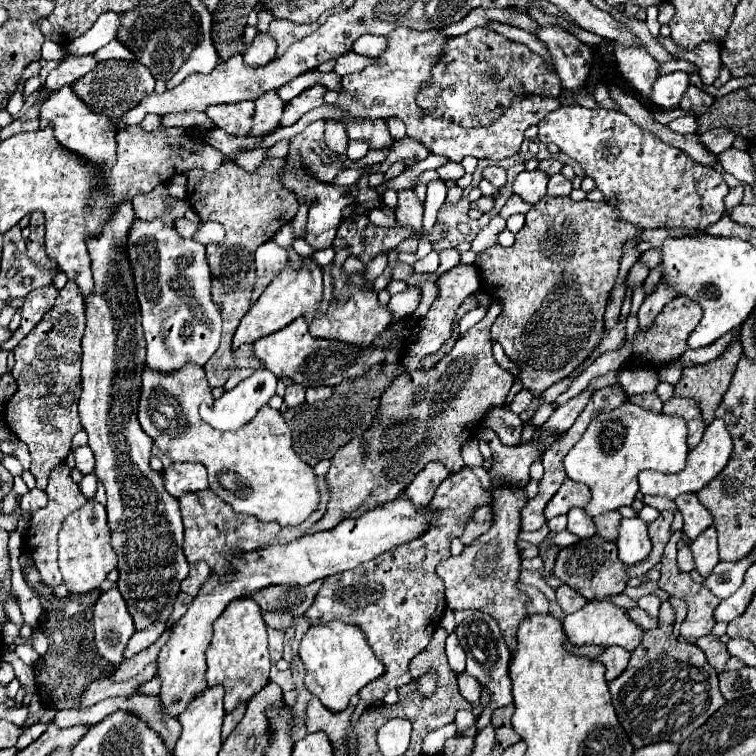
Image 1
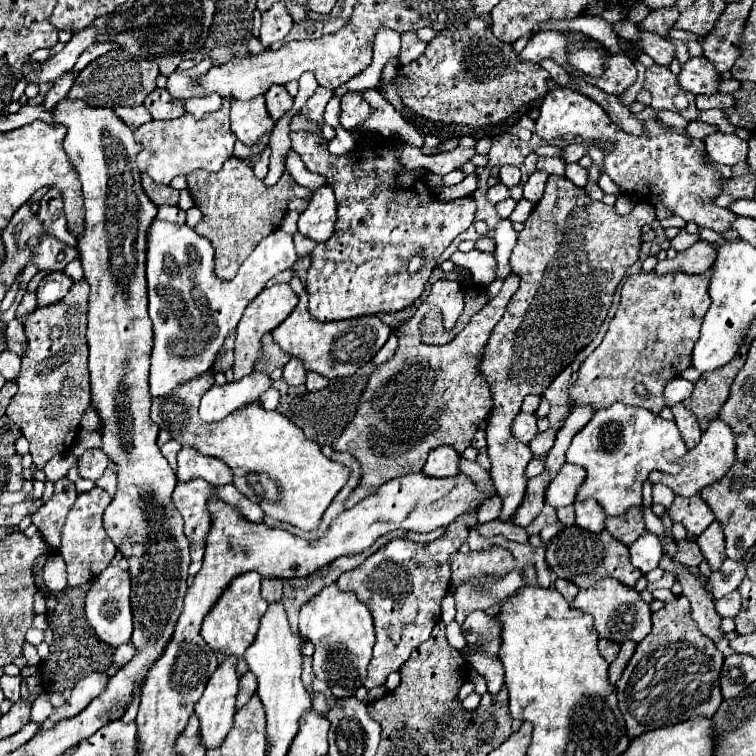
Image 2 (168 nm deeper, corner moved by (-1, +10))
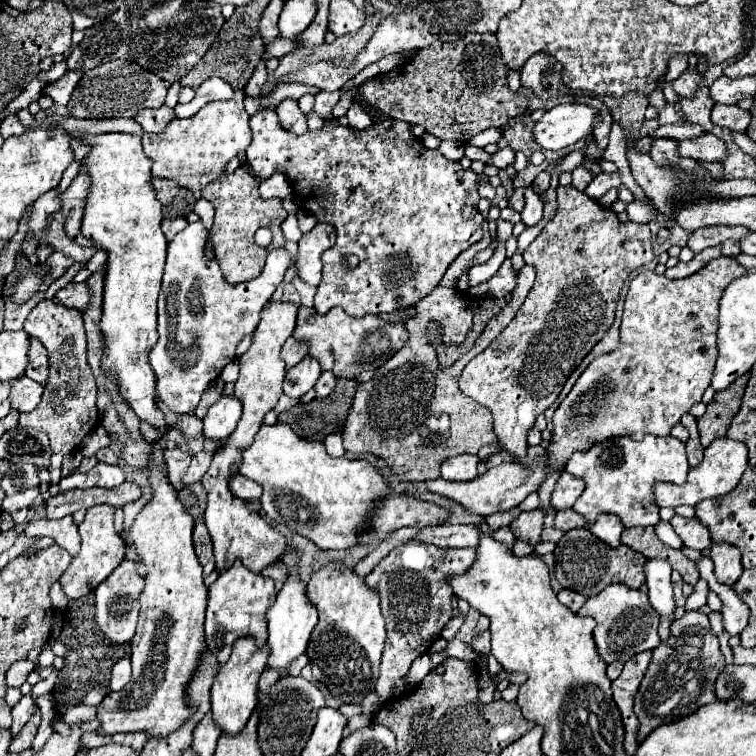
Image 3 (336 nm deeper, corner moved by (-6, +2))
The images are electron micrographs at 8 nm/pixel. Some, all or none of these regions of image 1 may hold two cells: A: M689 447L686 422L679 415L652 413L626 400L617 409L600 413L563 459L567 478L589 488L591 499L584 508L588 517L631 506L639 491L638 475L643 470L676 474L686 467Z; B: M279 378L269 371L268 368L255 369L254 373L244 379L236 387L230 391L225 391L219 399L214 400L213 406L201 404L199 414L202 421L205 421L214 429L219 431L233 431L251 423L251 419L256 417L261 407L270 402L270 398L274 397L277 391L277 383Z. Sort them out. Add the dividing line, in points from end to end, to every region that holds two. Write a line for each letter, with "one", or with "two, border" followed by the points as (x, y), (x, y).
A: one
B: one

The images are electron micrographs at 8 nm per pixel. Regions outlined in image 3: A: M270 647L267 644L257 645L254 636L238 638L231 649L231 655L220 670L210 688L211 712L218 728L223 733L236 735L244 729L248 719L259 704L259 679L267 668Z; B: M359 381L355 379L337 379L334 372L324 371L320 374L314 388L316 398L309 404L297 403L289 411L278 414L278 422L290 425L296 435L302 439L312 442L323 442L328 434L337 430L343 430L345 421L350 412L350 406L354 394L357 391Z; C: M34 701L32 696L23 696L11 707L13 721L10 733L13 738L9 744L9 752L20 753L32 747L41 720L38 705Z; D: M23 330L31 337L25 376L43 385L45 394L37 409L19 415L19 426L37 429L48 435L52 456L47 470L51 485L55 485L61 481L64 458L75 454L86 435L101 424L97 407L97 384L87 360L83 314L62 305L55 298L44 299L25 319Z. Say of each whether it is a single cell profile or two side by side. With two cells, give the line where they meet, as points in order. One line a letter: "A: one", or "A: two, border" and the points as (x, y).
A: one
B: two, border (338, 379), (328, 394), (316, 398)
C: two, border (38, 712), (23, 725), (20, 732), (13, 738)
D: two, border (31, 339), (36, 339), (47, 352), (48, 375), (44, 386)

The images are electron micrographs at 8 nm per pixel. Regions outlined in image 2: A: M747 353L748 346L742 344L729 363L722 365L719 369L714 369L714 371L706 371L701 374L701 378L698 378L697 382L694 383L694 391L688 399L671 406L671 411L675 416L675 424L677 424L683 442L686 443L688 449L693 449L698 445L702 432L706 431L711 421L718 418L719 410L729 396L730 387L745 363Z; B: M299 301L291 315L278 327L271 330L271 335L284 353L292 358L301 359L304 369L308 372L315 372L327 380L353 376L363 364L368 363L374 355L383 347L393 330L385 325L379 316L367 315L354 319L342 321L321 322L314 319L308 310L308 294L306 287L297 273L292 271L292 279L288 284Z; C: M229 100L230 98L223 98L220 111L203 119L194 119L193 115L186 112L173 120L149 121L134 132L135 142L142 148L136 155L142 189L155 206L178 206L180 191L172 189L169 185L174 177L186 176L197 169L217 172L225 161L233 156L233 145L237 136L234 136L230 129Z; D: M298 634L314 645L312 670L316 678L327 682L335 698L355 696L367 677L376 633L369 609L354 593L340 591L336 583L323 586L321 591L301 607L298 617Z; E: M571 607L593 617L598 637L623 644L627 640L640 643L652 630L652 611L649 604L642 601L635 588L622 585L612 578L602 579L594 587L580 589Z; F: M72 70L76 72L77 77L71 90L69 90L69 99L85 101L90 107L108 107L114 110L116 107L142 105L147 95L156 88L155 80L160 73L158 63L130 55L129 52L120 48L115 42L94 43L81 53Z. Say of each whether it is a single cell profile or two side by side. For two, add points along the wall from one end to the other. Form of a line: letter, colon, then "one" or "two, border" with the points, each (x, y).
A: two, border (682, 401), (696, 416), (702, 431)
B: one
C: two, border (140, 174), (147, 173), (157, 183), (168, 184)
D: one
E: one
F: two, border (120, 48), (109, 50), (91, 60), (78, 74)

